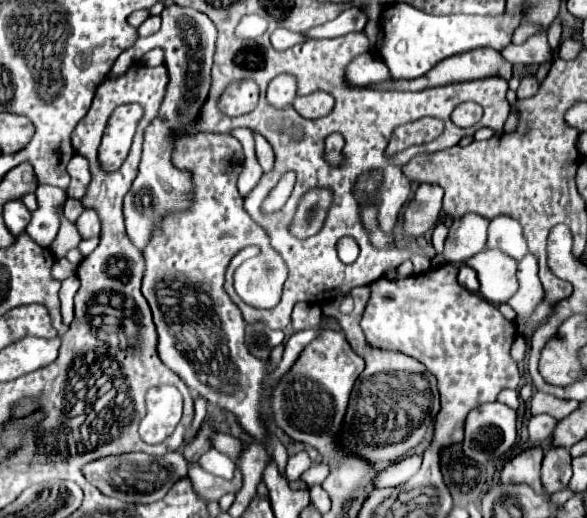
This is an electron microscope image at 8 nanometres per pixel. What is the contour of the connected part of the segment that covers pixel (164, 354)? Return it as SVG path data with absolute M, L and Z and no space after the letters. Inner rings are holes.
M202 133L178 141L172 163L194 173L196 201L190 211L166 217L158 235L150 239L150 247L142 253L146 261L142 293L152 309L162 363L178 373L190 391L230 411L238 425L270 451L266 425L272 423L272 389L320 331L294 333L286 341L282 361L272 373L268 371L270 361L254 357L244 343L246 323L222 287L224 271L236 251L246 245L266 245L268 249L270 237L242 207L242 195L236 189L242 159L242 145L228 133Z

